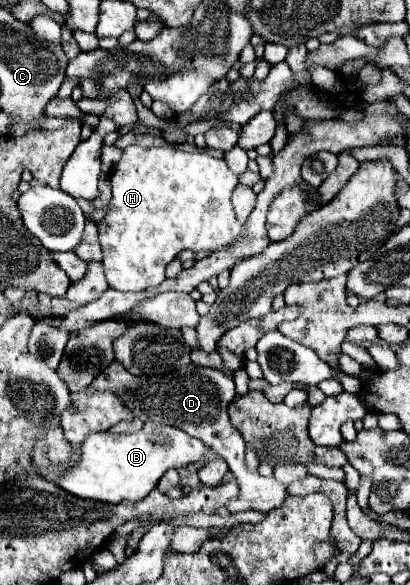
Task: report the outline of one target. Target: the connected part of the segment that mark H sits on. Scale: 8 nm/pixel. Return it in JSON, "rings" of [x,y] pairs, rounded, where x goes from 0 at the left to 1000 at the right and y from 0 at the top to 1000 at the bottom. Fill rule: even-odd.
{"rings":[[[312,250],[268,308],[273,342],[254,373],[239,379],[239,414],[254,434],[254,472],[263,489],[278,496],[337,499],[366,489],[385,489],[405,475],[405,451],[420,448],[439,427],[459,424],[468,431],[522,431],[541,421],[571,417],[580,400],[590,397],[590,383],[576,376],[561,345],[566,325],[580,318],[580,301],[541,270],[517,270],[498,260],[449,260],[424,250]]]}

